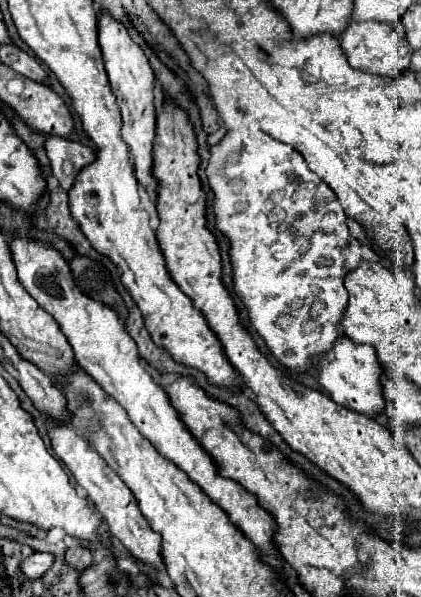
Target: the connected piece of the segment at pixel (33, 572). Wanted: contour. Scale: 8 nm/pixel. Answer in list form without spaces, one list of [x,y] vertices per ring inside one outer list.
[[[35,552],[31,554],[29,558],[25,558],[21,562],[21,572],[23,576],[27,576],[29,580],[35,580],[39,578],[47,568],[51,568],[53,564],[53,556],[51,554],[41,554],[41,552]]]

